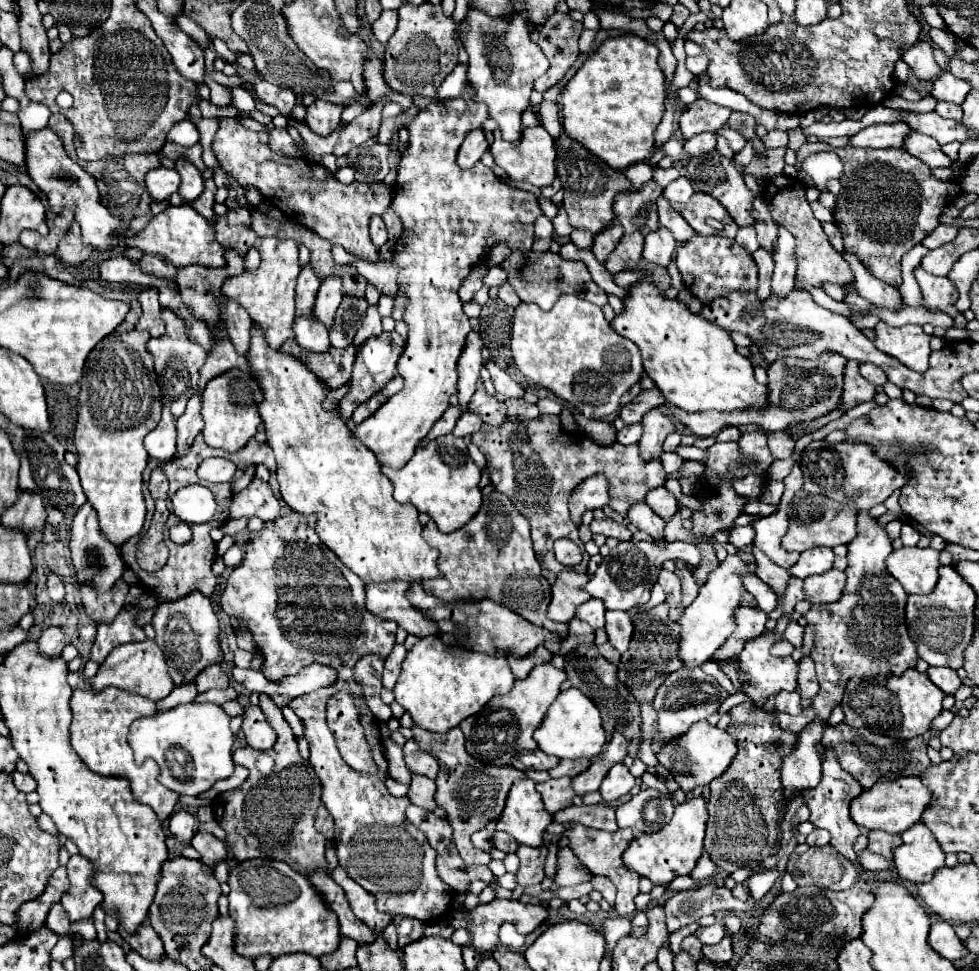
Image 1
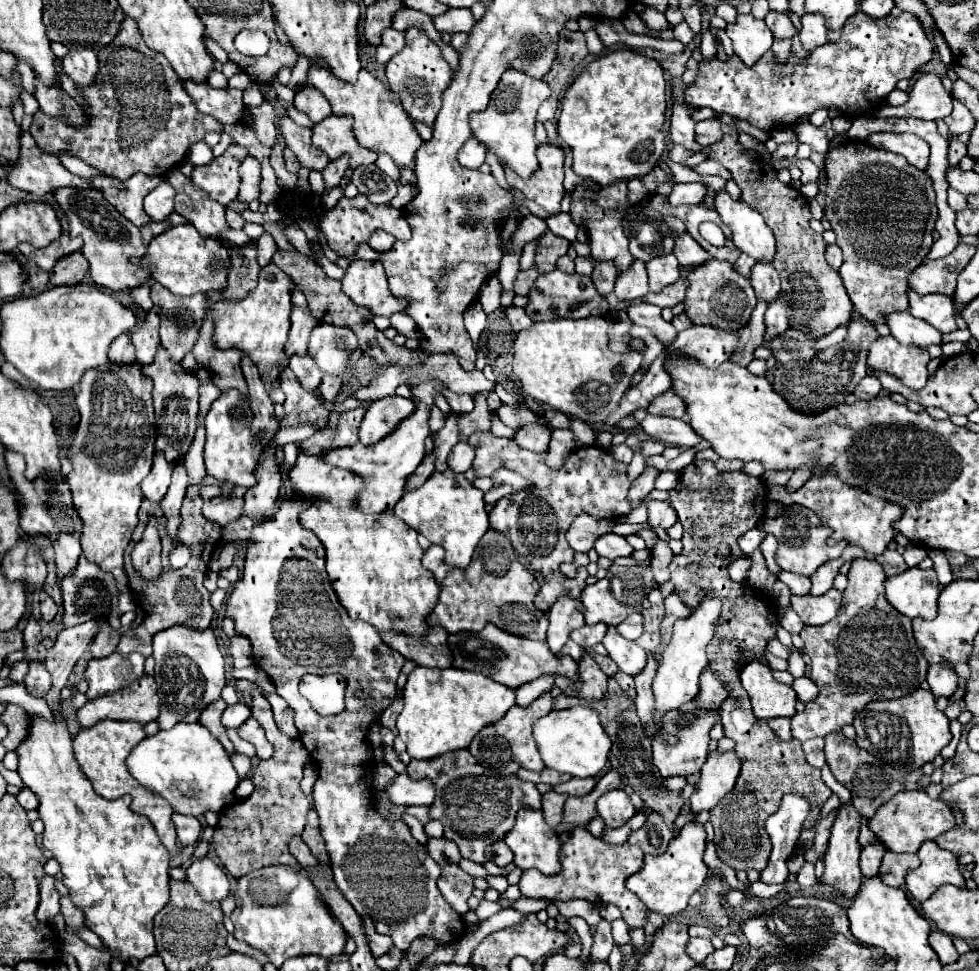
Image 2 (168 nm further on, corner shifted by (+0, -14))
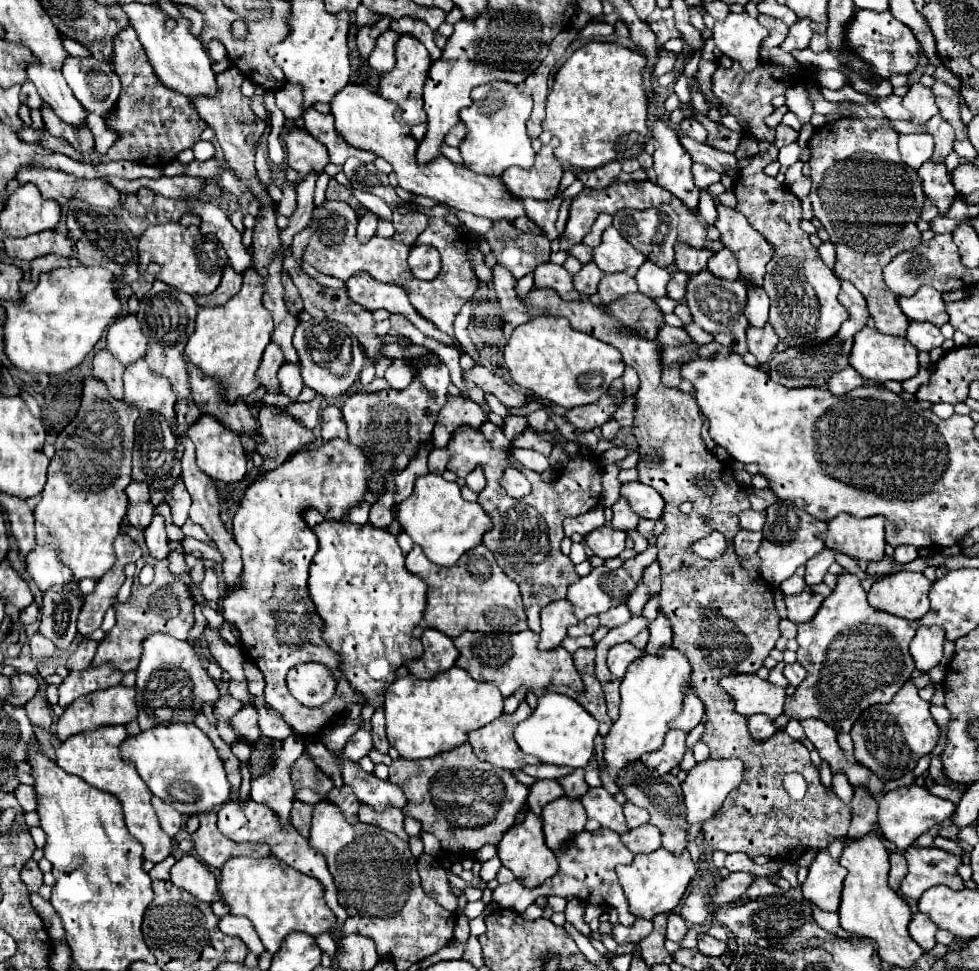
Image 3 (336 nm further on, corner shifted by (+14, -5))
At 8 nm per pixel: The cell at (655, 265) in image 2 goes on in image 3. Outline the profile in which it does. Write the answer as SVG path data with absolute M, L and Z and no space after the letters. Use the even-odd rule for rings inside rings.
M647 260L639 268L639 272L635 276L635 280L639 284L639 292L649 296L649 298L663 298L663 296L667 296L667 282L669 282L669 278L671 278L669 270L667 268L659 268L651 260Z

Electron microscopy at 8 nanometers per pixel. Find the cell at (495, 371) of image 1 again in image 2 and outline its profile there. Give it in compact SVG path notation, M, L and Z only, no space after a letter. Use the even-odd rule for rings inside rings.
M503 403L503 405L497 409L497 415L499 415L499 419L501 419L505 425L509 425L509 427L513 427L513 429L517 429L517 427L521 427L521 425L527 425L527 423L539 423L539 421L541 421L541 419L539 419L529 407L525 407L525 405L513 407L513 405Z

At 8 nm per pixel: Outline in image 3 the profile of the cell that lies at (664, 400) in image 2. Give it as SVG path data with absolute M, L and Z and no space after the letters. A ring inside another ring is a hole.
M677 362L677 366L669 366L669 368L665 368L663 370L663 382L667 384L667 386L671 386L671 388L677 388L677 386L681 386L681 366L683 364L687 364L687 362Z

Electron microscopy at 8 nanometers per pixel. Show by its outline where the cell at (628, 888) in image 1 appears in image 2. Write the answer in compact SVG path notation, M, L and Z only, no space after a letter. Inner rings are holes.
M575 827L575 831L565 839L561 851L565 851L565 861L561 863L559 875L543 875L541 871L525 871L519 889L523 897L533 899L555 899L555 901L571 901L571 899L585 899L591 903L613 903L621 909L623 921L629 929L643 927L647 917L647 907L643 901L625 887L625 879L637 873L643 865L643 851L639 847L623 843L623 845L605 845L601 839L593 837L585 827Z

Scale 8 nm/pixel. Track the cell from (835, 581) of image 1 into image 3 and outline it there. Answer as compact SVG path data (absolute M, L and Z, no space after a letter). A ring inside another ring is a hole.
M817 584L817 586L805 586L805 590L797 596L785 596L787 602L787 610L789 610L789 620L799 624L799 622L809 622L819 606L823 604L823 600L831 594L831 588L825 584Z

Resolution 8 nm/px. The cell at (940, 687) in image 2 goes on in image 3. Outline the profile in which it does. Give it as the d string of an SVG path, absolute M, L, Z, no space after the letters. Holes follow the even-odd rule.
M919 626L911 642L911 654L915 666L923 672L937 666L943 658L943 642L945 642L945 630L941 630L941 626Z

